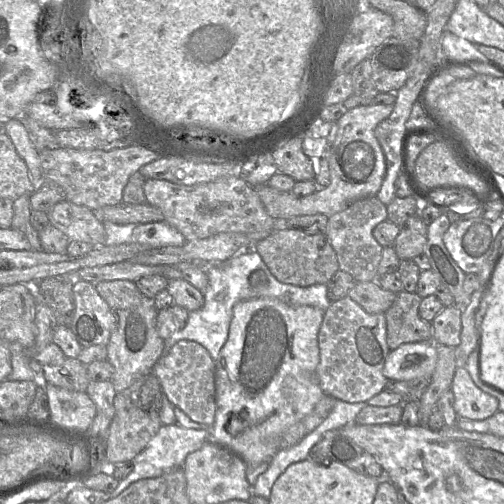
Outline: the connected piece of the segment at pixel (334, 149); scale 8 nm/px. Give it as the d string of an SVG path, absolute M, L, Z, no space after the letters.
M394 105L357 106L348 110L337 121L338 131L330 148L329 185L310 195L297 197L292 191L280 191L268 184L252 186L258 194L267 214L274 219L324 214L330 217L346 209L356 200L376 196L386 172L383 150L375 136L376 126L390 116Z

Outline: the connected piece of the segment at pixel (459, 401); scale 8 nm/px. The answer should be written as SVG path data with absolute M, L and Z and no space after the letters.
M465 367L456 368L451 390L454 408L459 418L486 420L499 411L496 397L480 389Z

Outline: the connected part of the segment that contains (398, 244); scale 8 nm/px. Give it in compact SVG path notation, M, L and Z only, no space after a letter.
M418 215L411 216L400 227L400 233L395 239L394 249L401 260L413 260L424 254L427 241L428 225Z

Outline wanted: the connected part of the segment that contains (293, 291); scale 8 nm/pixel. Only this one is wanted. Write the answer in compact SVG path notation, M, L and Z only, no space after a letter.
M248 248L232 256L231 258L214 263L201 263L205 265L205 273L208 278L208 285L203 293L204 305L201 309L189 312L187 325L184 329L177 330L172 337L166 340L166 348L169 350L180 340L191 340L201 344L207 349L211 358L216 364L220 351L228 338L229 326L232 319L233 307L240 301L259 297L274 297L291 306L314 306L323 312L330 306L331 301L327 296L326 284L315 284L308 287L294 286L282 283L269 271L262 258L254 248Z

